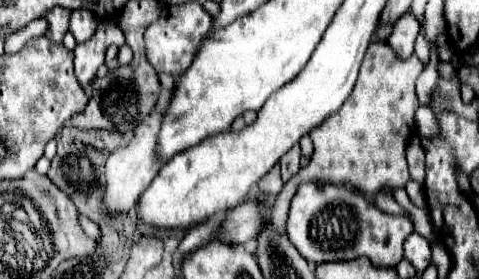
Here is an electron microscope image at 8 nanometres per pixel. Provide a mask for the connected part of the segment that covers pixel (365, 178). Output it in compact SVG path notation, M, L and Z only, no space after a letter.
M371 42L351 98L347 98L347 102L343 102L343 106L335 114L331 114L331 118L325 118L315 130L311 130L309 136L315 148L311 162L283 186L279 196L275 196L271 218L279 232L285 232L291 196L303 182L349 182L363 190L367 196L373 196L383 188L405 186L405 182L409 180L405 146L415 126L415 110L419 108L415 80L423 72L423 68L425 66L415 54L407 60L401 60L387 42Z

